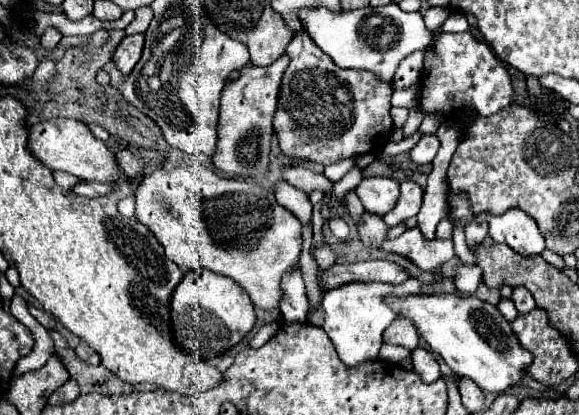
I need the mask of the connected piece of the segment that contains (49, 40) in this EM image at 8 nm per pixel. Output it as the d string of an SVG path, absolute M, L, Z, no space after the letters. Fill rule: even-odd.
M49 26L49 28L45 30L45 36L41 36L41 44L43 44L43 48L47 48L47 50L53 50L53 48L59 44L59 40L61 40L61 32L59 32L57 28L53 28L53 26Z

